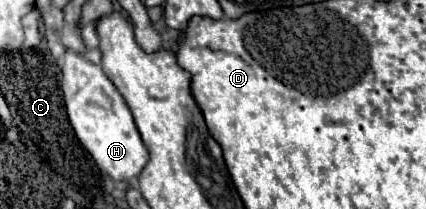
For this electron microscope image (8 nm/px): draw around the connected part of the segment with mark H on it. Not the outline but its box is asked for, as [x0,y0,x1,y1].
[62,50,148,180]

